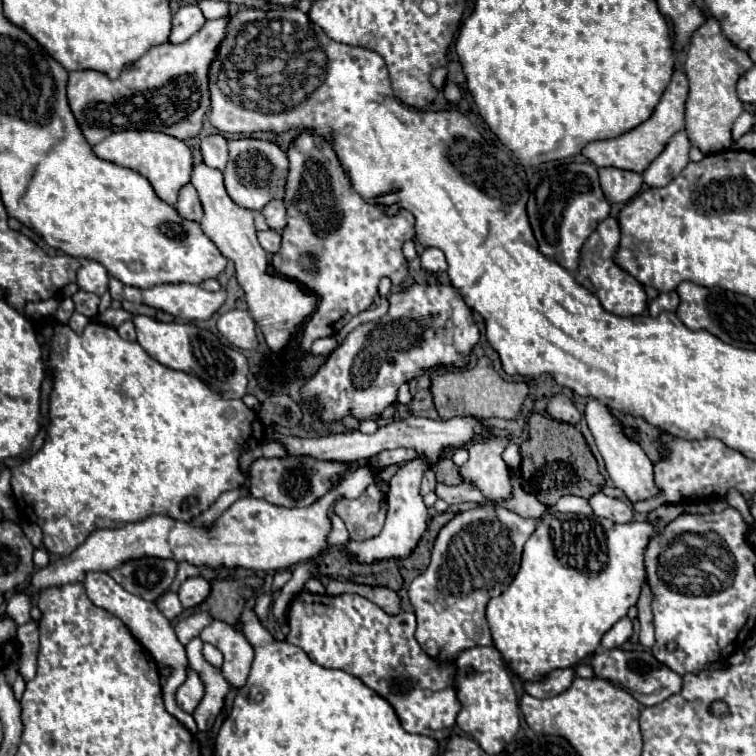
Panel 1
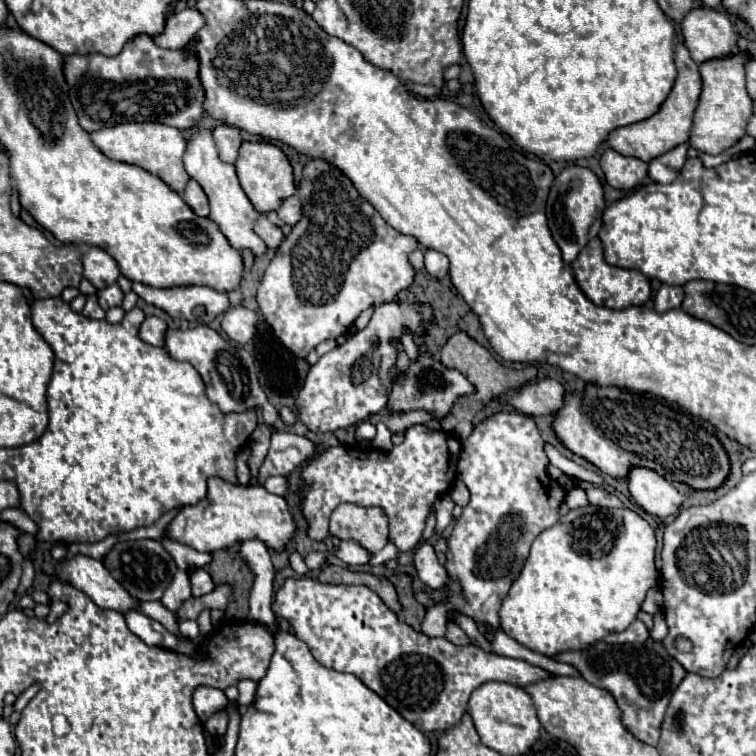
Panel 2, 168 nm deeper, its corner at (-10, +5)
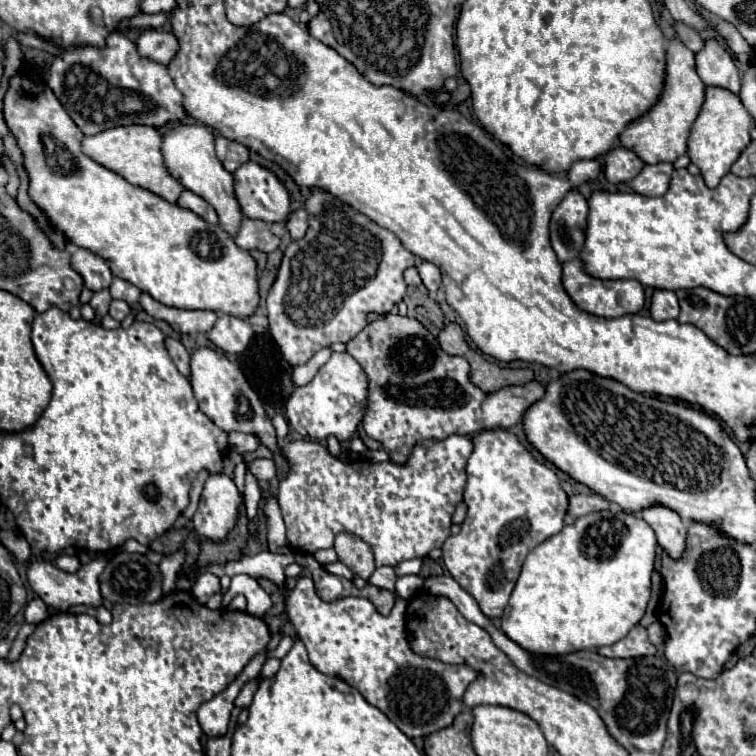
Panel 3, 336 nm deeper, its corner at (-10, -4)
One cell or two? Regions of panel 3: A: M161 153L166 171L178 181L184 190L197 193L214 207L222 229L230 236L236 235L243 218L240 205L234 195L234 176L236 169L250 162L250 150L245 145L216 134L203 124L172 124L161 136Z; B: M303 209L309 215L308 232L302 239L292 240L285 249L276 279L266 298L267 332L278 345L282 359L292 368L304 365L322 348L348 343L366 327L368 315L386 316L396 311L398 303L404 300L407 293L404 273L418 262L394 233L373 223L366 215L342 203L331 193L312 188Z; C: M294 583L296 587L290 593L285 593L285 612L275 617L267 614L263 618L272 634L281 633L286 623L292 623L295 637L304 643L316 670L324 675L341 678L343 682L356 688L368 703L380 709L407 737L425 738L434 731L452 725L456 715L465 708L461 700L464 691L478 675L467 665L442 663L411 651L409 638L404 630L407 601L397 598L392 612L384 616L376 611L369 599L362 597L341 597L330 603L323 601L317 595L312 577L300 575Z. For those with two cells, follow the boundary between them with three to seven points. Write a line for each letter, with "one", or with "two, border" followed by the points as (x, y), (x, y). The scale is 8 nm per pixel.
A: two, border (216, 134), (214, 136), (215, 154), (221, 164), (232, 174)
B: one
C: one

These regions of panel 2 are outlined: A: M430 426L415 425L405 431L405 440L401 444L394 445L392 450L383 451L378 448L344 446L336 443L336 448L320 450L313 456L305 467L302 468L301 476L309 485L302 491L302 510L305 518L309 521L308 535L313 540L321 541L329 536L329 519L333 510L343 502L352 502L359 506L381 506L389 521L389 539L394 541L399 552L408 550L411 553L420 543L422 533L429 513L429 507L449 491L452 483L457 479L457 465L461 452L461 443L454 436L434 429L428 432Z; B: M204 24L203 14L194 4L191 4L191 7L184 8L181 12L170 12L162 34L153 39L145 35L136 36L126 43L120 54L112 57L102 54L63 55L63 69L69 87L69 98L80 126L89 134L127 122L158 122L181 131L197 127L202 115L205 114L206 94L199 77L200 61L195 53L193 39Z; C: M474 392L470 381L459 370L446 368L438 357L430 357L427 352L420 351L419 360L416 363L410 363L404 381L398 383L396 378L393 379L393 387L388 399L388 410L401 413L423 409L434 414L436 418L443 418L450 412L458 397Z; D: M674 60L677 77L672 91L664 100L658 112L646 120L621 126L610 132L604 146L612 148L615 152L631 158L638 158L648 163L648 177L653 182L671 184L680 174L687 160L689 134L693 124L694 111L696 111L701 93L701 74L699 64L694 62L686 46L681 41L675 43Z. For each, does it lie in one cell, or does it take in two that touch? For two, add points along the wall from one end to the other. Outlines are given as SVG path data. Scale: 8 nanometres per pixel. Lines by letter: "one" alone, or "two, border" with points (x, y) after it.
A: one
B: two, border (152, 39), (162, 47), (170, 49), (176, 49), (190, 40), (192, 41)
C: one
D: two, border (687, 144), (685, 142), (680, 143), (654, 157), (648, 163)

